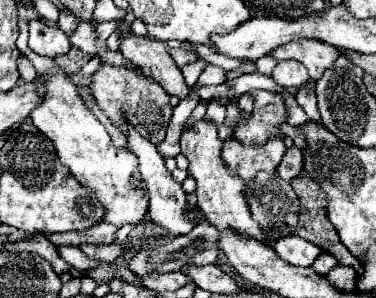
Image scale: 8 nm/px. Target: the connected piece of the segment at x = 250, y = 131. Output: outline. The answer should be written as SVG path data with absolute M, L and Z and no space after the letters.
M251 91L251 95L255 99L253 117L247 125L235 127L233 137L245 145L265 143L267 137L271 135L283 137L279 133L279 123L285 121L287 113L285 113L285 103L281 95L271 93L271 91Z

